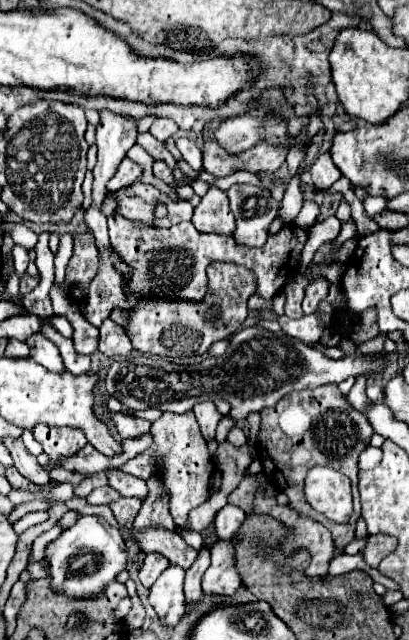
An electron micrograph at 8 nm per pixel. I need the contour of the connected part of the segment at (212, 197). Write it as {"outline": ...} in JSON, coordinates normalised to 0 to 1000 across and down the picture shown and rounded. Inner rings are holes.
{"outline":[[[513,292],[509,305],[494,311],[489,320],[474,325],[474,330],[484,330],[484,339],[469,339],[469,348],[484,361],[567,367],[577,352],[572,352],[572,336],[562,330],[560,311],[548,298]]]}

